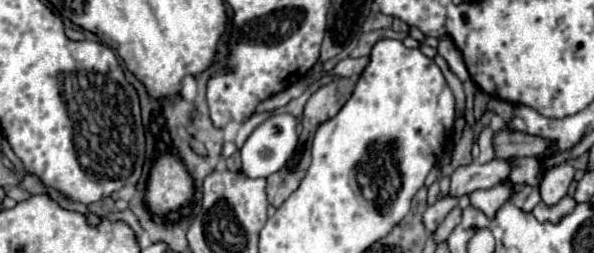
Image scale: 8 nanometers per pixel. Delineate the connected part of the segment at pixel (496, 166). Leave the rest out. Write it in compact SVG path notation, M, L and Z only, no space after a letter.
M492 159L486 165L470 163L466 167L458 167L450 177L450 195L460 197L478 189L488 189L500 185L510 177L512 165L506 159Z

